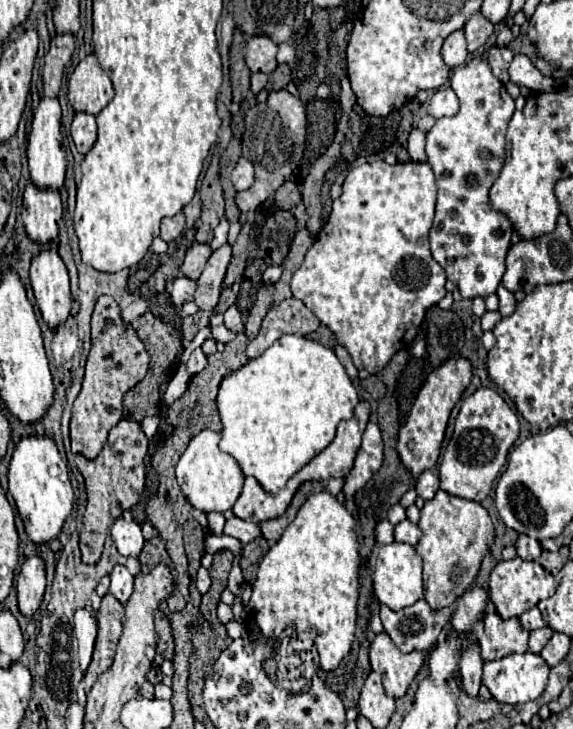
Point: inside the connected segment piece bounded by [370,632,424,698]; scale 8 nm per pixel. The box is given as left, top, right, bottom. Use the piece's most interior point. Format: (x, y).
(398, 669)

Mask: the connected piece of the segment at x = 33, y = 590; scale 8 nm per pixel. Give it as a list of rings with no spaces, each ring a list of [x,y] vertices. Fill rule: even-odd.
[[[32,554],[22,564],[16,590],[18,590],[18,604],[24,616],[32,616],[40,606],[46,588],[46,566],[42,556]]]

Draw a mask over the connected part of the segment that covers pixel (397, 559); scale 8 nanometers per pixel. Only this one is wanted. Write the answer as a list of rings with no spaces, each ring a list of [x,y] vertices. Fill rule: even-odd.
[[[402,542],[382,544],[376,550],[376,564],[374,564],[374,594],[376,598],[392,610],[402,610],[418,602],[422,594],[422,558],[418,552]]]

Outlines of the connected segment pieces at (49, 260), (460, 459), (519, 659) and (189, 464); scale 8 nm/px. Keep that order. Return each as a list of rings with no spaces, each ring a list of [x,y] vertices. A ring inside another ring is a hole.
[[[44,248],[30,266],[34,298],[48,326],[62,324],[70,314],[70,278],[58,250]]]
[[[484,386],[478,388],[462,402],[460,412],[456,416],[454,436],[446,446],[438,470],[440,488],[452,496],[482,502],[490,494],[496,476],[504,468],[508,450],[518,440],[518,434],[520,434],[520,422],[516,412],[508,406],[508,402],[492,388]],[[488,434],[492,436],[494,442],[488,442]]]
[[[532,652],[510,654],[500,660],[484,662],[482,684],[490,690],[494,700],[502,704],[520,704],[520,702],[536,700],[544,692],[548,682],[548,672],[550,672],[550,666],[540,658],[540,654],[532,654]]]
[[[204,428],[200,434],[196,434],[190,440],[186,452],[182,454],[180,462],[176,464],[178,486],[184,492],[186,500],[194,508],[198,508],[206,514],[230,510],[234,506],[234,502],[238,500],[242,484],[244,484],[244,472],[240,470],[238,462],[230,454],[222,452],[218,448],[218,442],[220,442],[220,432]]]

